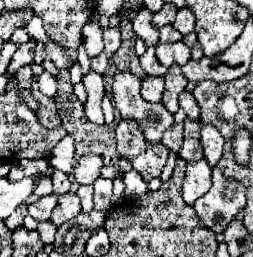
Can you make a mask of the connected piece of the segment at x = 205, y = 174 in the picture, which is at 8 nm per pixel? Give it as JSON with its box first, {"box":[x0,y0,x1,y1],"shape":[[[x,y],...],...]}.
{"box":[183,159,211,205],"shape":[[[207,159],[187,163],[183,179],[183,199],[189,205],[193,205],[197,197],[209,191],[209,187],[211,187],[211,165],[207,163]]]}

